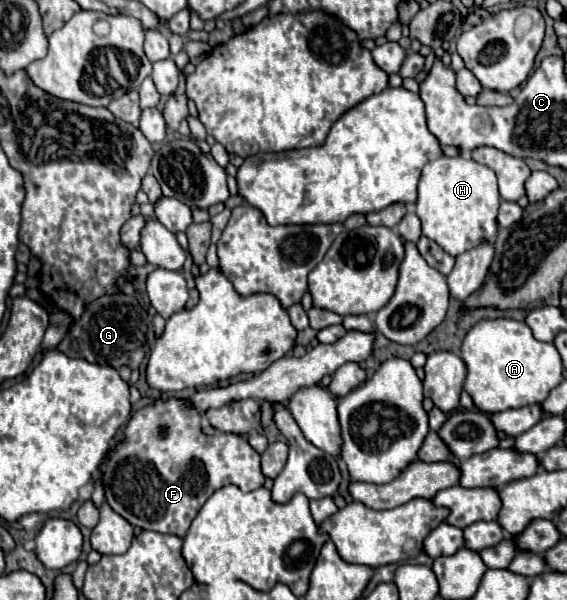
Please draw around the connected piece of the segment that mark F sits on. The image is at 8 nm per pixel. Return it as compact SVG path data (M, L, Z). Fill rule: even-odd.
M160 399L150 407L142 407L132 415L124 437L126 441L112 449L102 465L102 483L110 507L144 531L184 537L192 519L216 489L236 485L248 493L264 483L260 455L250 443L228 433L204 435L200 413L190 407L188 399ZM160 421L166 421L168 427L166 439L158 439Z

